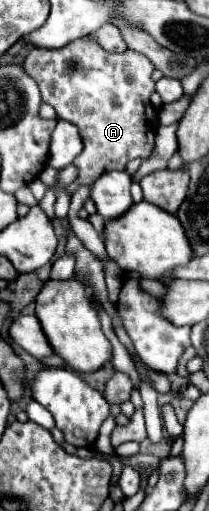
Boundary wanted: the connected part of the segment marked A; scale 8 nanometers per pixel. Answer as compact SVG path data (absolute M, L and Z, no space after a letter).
M84 35L82 39L76 39L74 43L68 43L62 49L32 49L24 59L22 67L38 83L42 101L52 105L60 119L74 123L80 131L84 149L74 159L74 165L78 167L78 177L72 185L66 187L68 195L72 195L82 185L90 185L102 173L122 171L128 161L146 159L152 153L156 135L154 131L158 127L156 123L158 113L150 103L150 95L154 93L154 81L152 81L154 65L146 55L136 53L132 49L124 53L108 53L102 51L102 47L98 47L94 35Z

